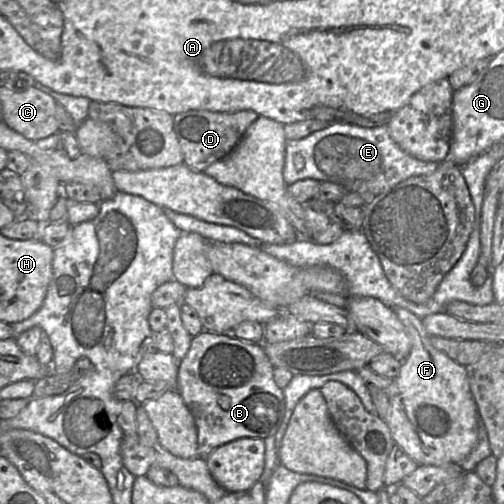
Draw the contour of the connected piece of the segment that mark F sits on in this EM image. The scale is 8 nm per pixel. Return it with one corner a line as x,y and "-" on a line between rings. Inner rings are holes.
405,308
392,309
412,342
410,355
402,362
399,375
385,390
390,403
386,423
392,438
419,465
460,463
475,447
480,426
467,369
433,347
421,318

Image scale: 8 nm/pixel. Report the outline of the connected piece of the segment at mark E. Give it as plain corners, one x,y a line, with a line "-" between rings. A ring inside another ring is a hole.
335,123
298,140
287,141
283,178
287,185
304,179
331,182
341,185
347,192
381,195
396,184
413,176
434,172
440,162
419,160
400,148
391,138
387,126
372,128
347,123

